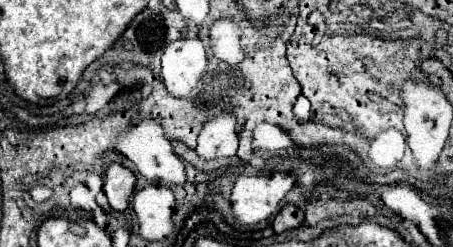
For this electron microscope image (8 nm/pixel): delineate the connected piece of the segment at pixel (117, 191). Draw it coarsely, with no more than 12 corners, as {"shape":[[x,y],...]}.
{"shape":[[109,163],[103,191],[115,211],[125,211],[135,175]]}

